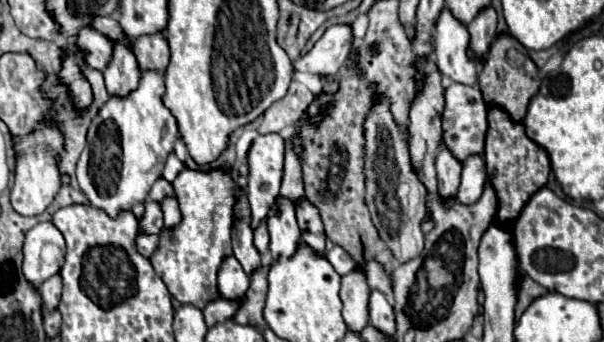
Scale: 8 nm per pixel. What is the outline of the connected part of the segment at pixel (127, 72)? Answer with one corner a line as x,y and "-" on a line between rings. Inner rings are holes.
113,42
113,56
103,70
109,94
127,94
127,90
135,90
139,74
141,70
133,50
121,42

